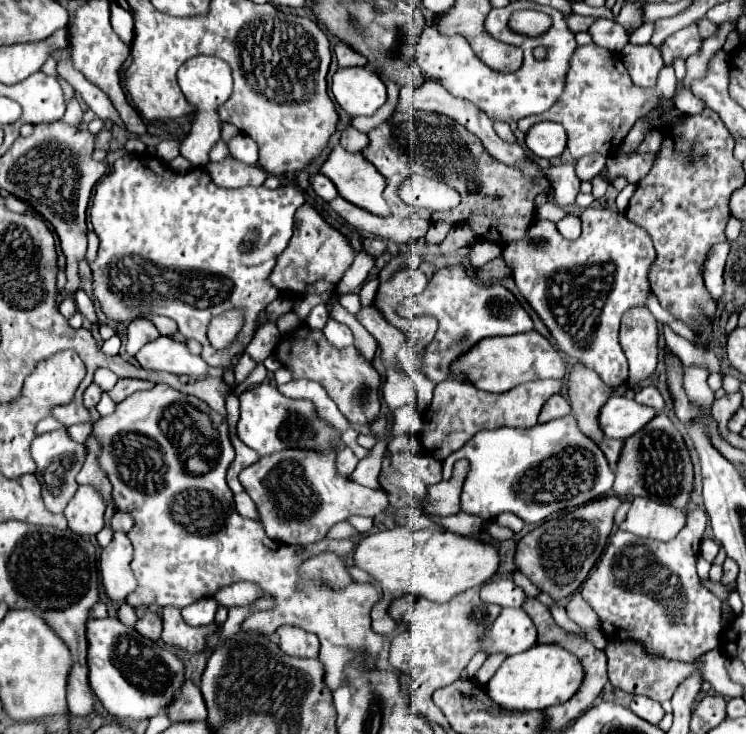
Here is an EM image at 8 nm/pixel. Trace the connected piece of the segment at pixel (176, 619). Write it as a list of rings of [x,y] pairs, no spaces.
[[[166,607],[162,611],[162,619],[164,619],[164,631],[162,631],[162,641],[168,647],[176,647],[182,649],[186,653],[200,653],[206,647],[206,639],[208,635],[218,631],[218,623],[210,623],[204,627],[190,627],[184,623],[180,609],[176,607]]]

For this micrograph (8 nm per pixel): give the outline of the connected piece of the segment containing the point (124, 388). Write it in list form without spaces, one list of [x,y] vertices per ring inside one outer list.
[[[118,379],[118,383],[108,391],[108,395],[112,397],[114,403],[124,401],[128,395],[136,393],[136,391],[144,391],[144,389],[152,389],[156,383],[152,381],[138,381],[138,379]]]

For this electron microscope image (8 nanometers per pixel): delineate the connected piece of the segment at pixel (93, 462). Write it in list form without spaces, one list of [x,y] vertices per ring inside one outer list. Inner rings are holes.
[[[90,437],[86,441],[86,449],[88,449],[88,457],[86,457],[86,463],[84,467],[80,469],[76,481],[80,485],[94,485],[94,489],[98,489],[98,493],[102,495],[104,503],[108,505],[112,501],[112,485],[108,483],[106,475],[102,475],[102,469],[98,467],[98,455],[100,455],[100,443]]]

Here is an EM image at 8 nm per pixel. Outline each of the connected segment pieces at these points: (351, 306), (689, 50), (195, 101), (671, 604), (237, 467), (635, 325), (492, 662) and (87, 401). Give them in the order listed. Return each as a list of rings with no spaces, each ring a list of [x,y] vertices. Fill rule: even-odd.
[[[348,293],[348,295],[340,295],[340,305],[346,307],[352,315],[356,315],[360,311],[360,297],[358,293]]]
[[[696,23],[680,29],[672,37],[668,37],[666,43],[660,49],[662,57],[664,57],[664,63],[670,65],[674,61],[674,57],[690,57],[692,53],[696,53],[700,49],[700,43],[702,43],[702,37],[698,35]]]
[[[192,57],[188,59],[180,71],[178,71],[178,83],[180,89],[190,105],[194,105],[194,121],[190,127],[190,133],[184,137],[180,143],[180,155],[186,157],[194,167],[206,167],[208,151],[216,141],[220,141],[220,129],[222,129],[222,119],[218,115],[218,105],[222,105],[230,95],[232,95],[232,73],[230,65],[218,57]]]
[[[694,507],[686,513],[686,517],[688,517],[686,525],[672,541],[642,539],[630,535],[628,531],[618,529],[610,537],[606,551],[602,553],[596,567],[582,583],[582,591],[580,591],[586,603],[600,617],[600,629],[608,639],[636,641],[650,655],[658,655],[682,663],[690,663],[698,659],[698,655],[704,655],[706,651],[718,647],[720,629],[722,629],[720,601],[714,593],[710,593],[706,587],[698,583],[698,575],[696,575],[696,555],[706,529],[706,511],[702,507]]]
[[[232,439],[232,443],[234,443],[234,449],[236,449],[236,459],[232,461],[232,465],[230,465],[230,469],[228,469],[228,485],[232,487],[232,493],[242,493],[244,489],[242,489],[242,485],[240,485],[240,481],[238,481],[238,475],[240,475],[240,471],[244,469],[244,467],[248,467],[248,465],[252,465],[252,463],[256,463],[258,459],[260,459],[260,455],[254,451],[254,449],[250,449],[248,445],[244,445],[240,439]]]
[[[646,309],[626,311],[620,327],[620,345],[630,365],[628,385],[634,389],[658,365],[658,321]]]
[[[494,653],[494,655],[490,655],[486,661],[484,661],[484,665],[476,671],[476,675],[472,677],[478,685],[486,685],[488,681],[490,681],[490,677],[496,673],[496,669],[502,665],[502,661],[506,659],[506,655],[502,655],[502,653]]]
[[[90,385],[86,391],[84,391],[84,405],[90,409],[90,407],[96,407],[96,403],[100,401],[100,387],[98,385]]]

